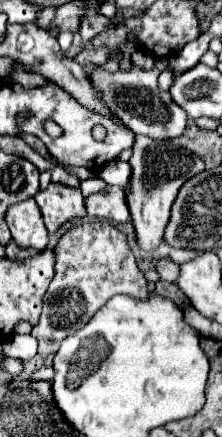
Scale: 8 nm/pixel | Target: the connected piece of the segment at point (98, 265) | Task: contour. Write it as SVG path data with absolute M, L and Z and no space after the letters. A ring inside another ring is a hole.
M86 222L72 226L54 248L56 274L44 296L44 310L40 322L32 328L32 336L38 338L38 354L56 354L62 340L72 336L100 310L112 296L128 294L132 298L146 300L150 296L146 278L136 266L134 254L126 242L126 236L108 222Z

